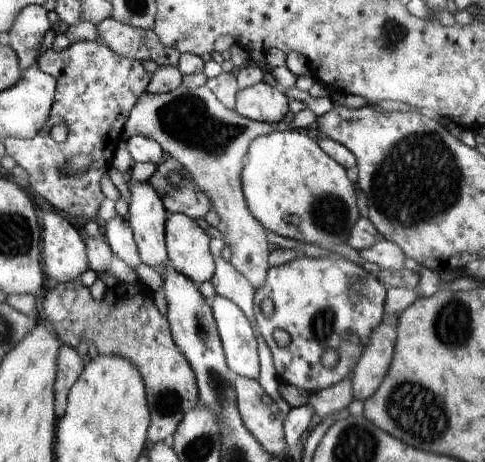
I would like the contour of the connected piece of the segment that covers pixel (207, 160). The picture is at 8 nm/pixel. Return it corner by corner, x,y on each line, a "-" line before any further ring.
205,84
202,87
187,87
179,85
175,90
168,93
144,93
138,98
138,101
131,109
127,122
125,123
121,138
126,141
133,135
143,135
151,137
155,142
161,145
165,152
165,157
173,157
179,161
185,168
185,172
192,176
208,199
211,199
213,210
219,215
220,223
217,228
223,232
223,240
231,249
231,264
253,285
255,292
259,287
263,286
266,279
267,269
270,267
268,263
269,253
272,245
267,240
265,229
251,214
249,210
242,184
240,174
245,165
245,158
248,152
248,146
252,140
271,134
272,132
290,130
291,114
281,123
260,123
244,116
237,111
229,110

